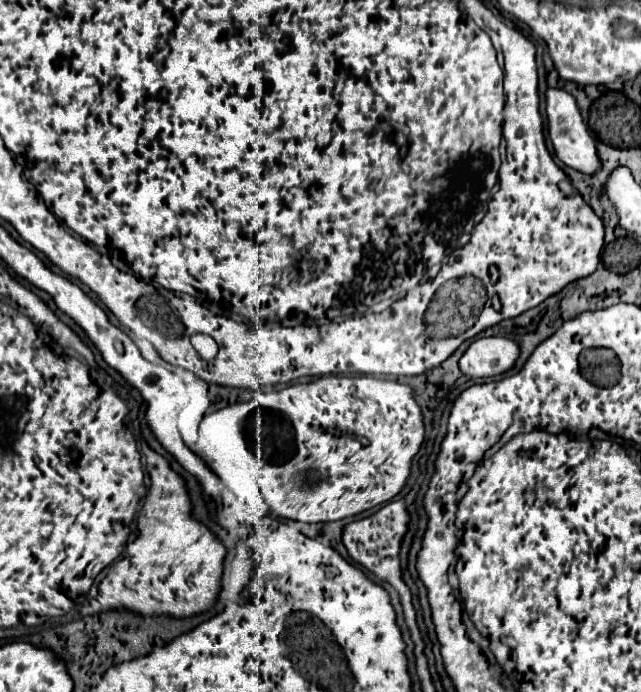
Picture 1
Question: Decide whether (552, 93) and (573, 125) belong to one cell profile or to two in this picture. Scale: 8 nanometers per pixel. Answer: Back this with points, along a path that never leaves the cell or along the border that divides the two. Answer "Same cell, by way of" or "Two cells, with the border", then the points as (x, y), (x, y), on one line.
Same cell, by way of (570, 116)

